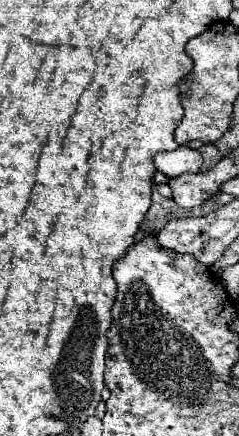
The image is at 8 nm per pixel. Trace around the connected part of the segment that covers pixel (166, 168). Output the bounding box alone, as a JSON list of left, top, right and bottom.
[155,147,203,177]

